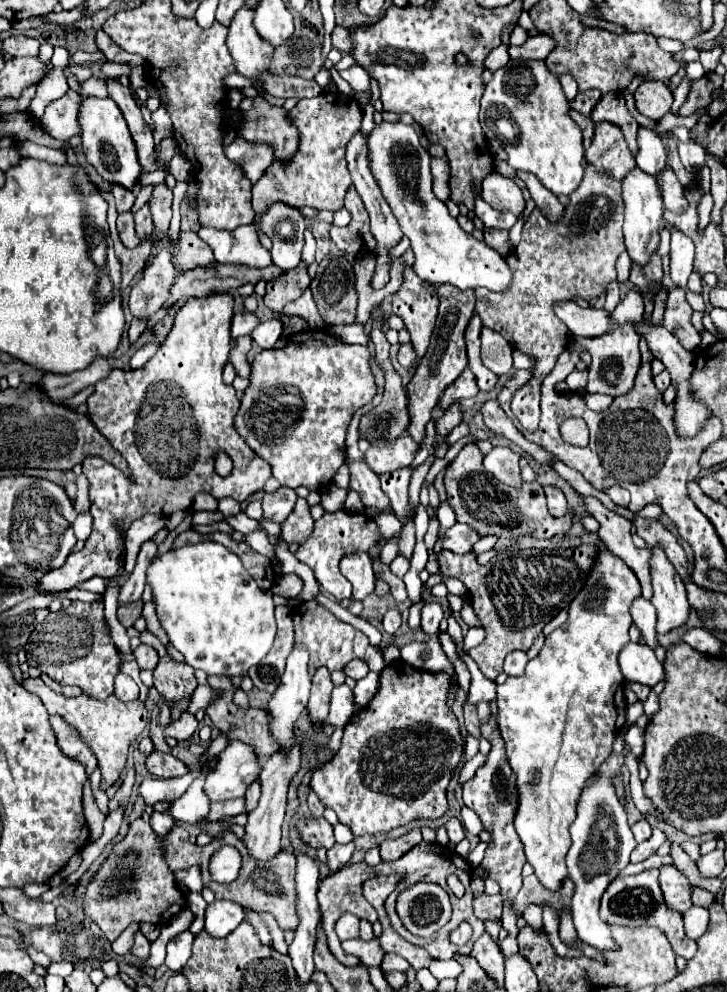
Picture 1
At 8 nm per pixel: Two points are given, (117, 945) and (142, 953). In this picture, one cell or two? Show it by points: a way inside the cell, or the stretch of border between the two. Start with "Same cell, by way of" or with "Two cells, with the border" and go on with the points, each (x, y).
Two cells, with the border (130, 956), (130, 950), (132, 949), (134, 943), (134, 934), (137, 931), (139, 931)

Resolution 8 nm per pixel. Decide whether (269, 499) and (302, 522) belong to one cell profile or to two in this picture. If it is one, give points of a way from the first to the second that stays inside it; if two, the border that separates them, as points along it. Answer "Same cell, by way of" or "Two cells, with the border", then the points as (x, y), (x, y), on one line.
Two cells, with the border (281, 525), (284, 523), (284, 520), (290, 515), (290, 512), (292, 512), (292, 510), (294, 509), (296, 502), (299, 500), (299, 497)

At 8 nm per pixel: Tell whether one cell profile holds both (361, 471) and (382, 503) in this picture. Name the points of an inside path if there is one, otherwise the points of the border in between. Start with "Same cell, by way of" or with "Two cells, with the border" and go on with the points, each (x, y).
Same cell, by way of (381, 501)

